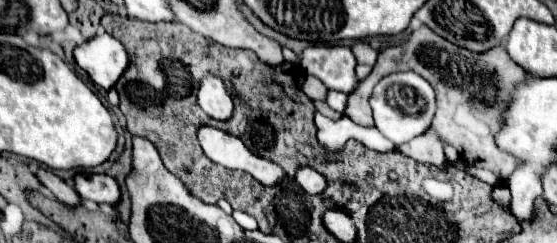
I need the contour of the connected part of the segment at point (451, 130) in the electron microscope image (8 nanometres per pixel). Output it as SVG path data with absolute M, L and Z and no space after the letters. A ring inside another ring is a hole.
M421 26L421 28L417 28L417 30L415 30L415 32L411 34L411 38L409 38L407 42L403 42L403 44L397 44L397 46L389 46L389 48L385 48L385 50L381 50L381 52L379 52L379 58L377 58L377 64L373 66L373 70L371 70L371 74L369 74L369 76L367 76L365 80L361 80L361 82L359 82L359 86L357 86L357 92L353 92L353 96L349 96L349 98L347 98L347 106L345 106L345 116L343 116L341 120L337 120L337 122L333 122L333 124L317 124L317 130L319 130L319 132L317 132L317 138L319 138L319 142L321 142L321 144L323 144L325 148L329 148L329 150L333 150L333 152L335 152L335 150L339 150L339 148L343 148L343 144L345 144L347 140L351 140L351 138L353 138L353 130L357 130L357 138L355 138L355 140L359 140L359 142L363 142L363 144L365 144L367 148L373 148L373 150L377 150L377 152L391 152L391 150L395 148L397 152L403 152L403 156L409 156L409 158L413 158L413 160L417 160L417 162L425 162L425 164L433 164L433 166L443 166L443 164L445 164L445 152L443 152L443 150L445 150L445 144L451 144L451 146L455 146L455 148L459 150L459 156L461 156L461 158L463 158L463 160L465 160L467 164L477 164L477 162L483 162L483 168L489 168L489 170L491 170L491 172L493 172L493 174L495 174L495 176L497 176L499 180L507 180L507 178L511 176L511 172L513 172L513 168L517 168L517 160L513 160L513 156L509 156L509 152L501 152L501 150L497 148L497 144L495 144L495 132L493 132L493 130L499 130L499 126L501 126L501 112L505 112L505 104L509 104L509 96L513 94L513 88L515 88L515 86L517 86L517 84L519 84L521 80L529 80L529 78L535 78L535 76L533 76L533 74L527 74L527 72L525 72L525 70L523 70L521 66L517 66L517 64L513 64L513 60L509 60L509 56L507 56L507 52L505 52L505 48L503 48L503 46L497 46L497 48L491 48L489 52L479 52L479 54L477 54L477 52L469 52L467 48L457 48L457 46L455 46L455 44L451 44L449 40L445 40L445 38L441 38L441 36L437 36L437 34L435 34L435 32L433 32L433 30L429 28L429 26ZM399 70L413 70L413 72L417 72L419 76L423 76L425 80L429 80L429 84L433 84L433 90L435 90L435 94L437 94L437 114L435 114L435 124L431 126L431 130L429 130L427 134L423 134L423 136L419 136L419 138L415 138L415 140L411 140L411 142L407 142L407 144L401 144L401 146L397 146L397 148L395 148L395 146L393 146L393 142L391 142L391 140L387 140L387 138L385 138L385 136L383 136L383 134L381 134L381 132L379 132L379 130L375 128L375 126L369 126L369 128L365 128L365 124L373 124L373 118L371 118L371 108L369 108L369 104L367 104L367 90L373 90L373 86L375 86L375 84L377 84L377 82L379 82L379 80L381 80L383 76L387 76L387 74L391 74L391 72L399 72Z

